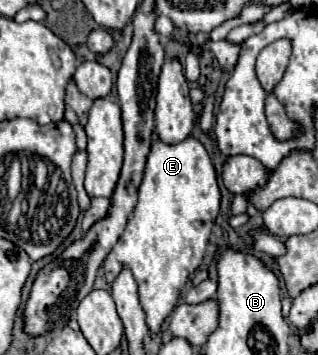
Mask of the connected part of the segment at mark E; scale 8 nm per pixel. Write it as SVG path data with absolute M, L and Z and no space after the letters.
M192 136L176 146L154 142L148 154L136 210L106 258L106 262L118 262L122 268L132 270L138 282L140 304L146 312L148 336L160 332L182 288L202 264L218 210L220 190L204 146Z

